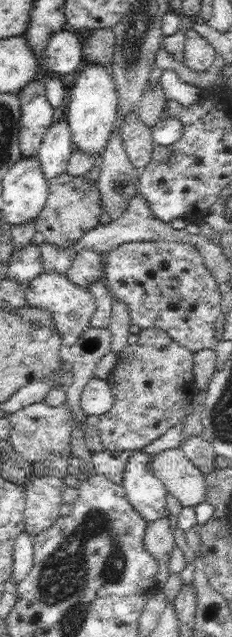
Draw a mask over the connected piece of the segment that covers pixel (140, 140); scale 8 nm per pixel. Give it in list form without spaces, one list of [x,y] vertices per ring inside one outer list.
[[[131,111],[120,126],[121,138],[131,164],[142,171],[152,160],[155,148],[151,129],[137,111]]]

